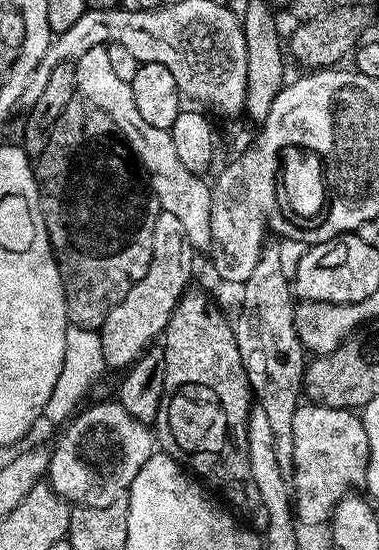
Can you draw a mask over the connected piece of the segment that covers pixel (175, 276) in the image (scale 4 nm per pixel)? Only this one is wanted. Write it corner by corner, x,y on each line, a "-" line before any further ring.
161,210
155,220
155,232
151,232
151,264
147,276
133,285
121,304
109,313
99,331
103,360
110,371
121,372
132,366
149,349
156,339
153,337
164,331
181,295
190,289
193,257
195,251
187,240
187,232
183,232
182,222
171,216
171,212

